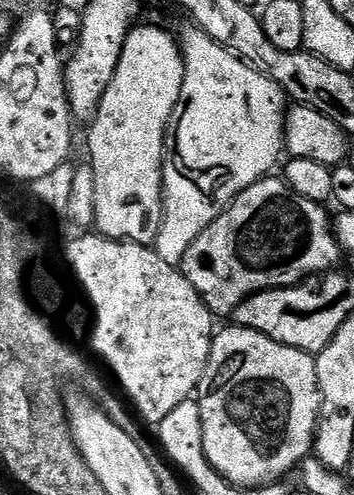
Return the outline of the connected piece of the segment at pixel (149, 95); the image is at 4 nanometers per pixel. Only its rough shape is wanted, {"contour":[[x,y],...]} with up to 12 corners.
{"contour":[[132,27],[90,121],[94,227],[154,245],[185,78]]}

